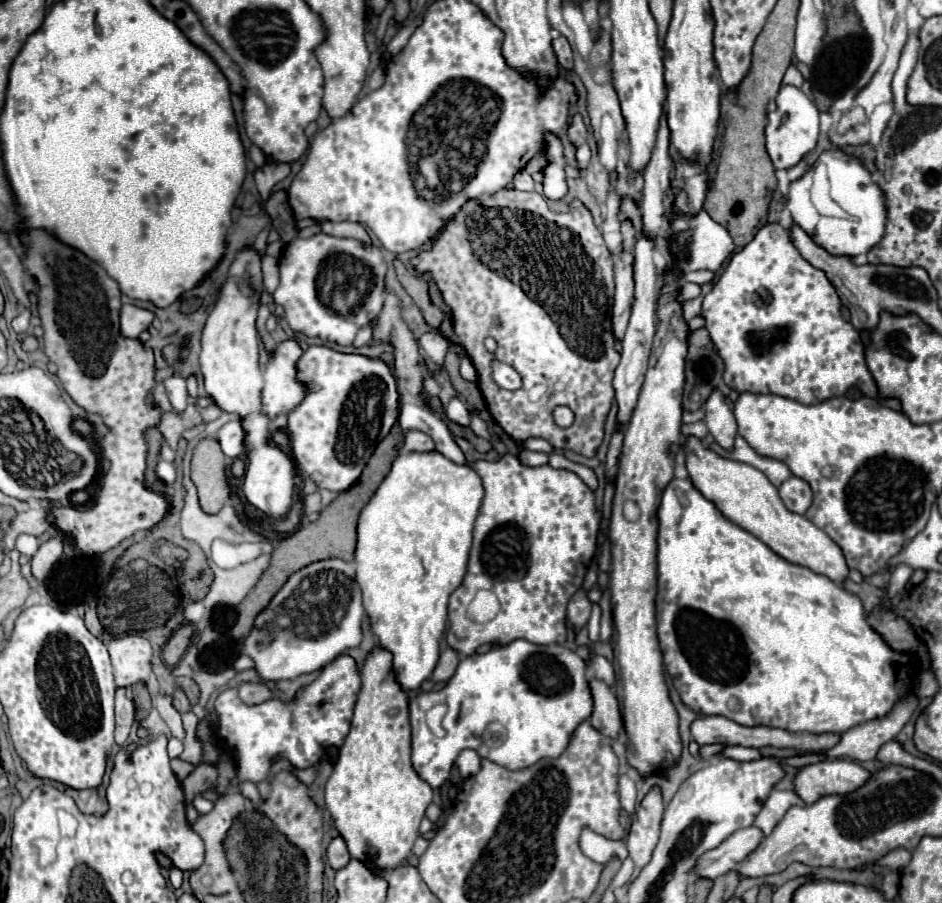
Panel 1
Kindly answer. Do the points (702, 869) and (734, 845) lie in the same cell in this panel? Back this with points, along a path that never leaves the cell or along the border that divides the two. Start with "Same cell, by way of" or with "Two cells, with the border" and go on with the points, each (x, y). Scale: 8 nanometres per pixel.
Same cell, by way of (705, 860)

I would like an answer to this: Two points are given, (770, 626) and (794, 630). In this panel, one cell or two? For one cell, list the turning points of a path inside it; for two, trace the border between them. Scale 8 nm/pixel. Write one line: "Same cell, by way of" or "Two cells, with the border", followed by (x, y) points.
Same cell, by way of (794, 632)

